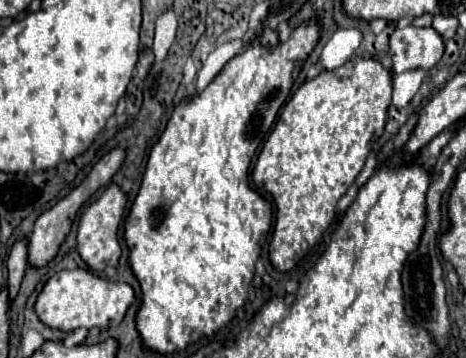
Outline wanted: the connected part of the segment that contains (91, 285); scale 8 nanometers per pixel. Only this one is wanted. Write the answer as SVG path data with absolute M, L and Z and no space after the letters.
M65 269L55 273L45 283L41 295L37 297L35 311L45 325L61 331L75 331L79 327L109 329L109 327L117 327L123 321L133 301L135 301L135 291L129 283L103 279L87 269L73 269L73 271Z

